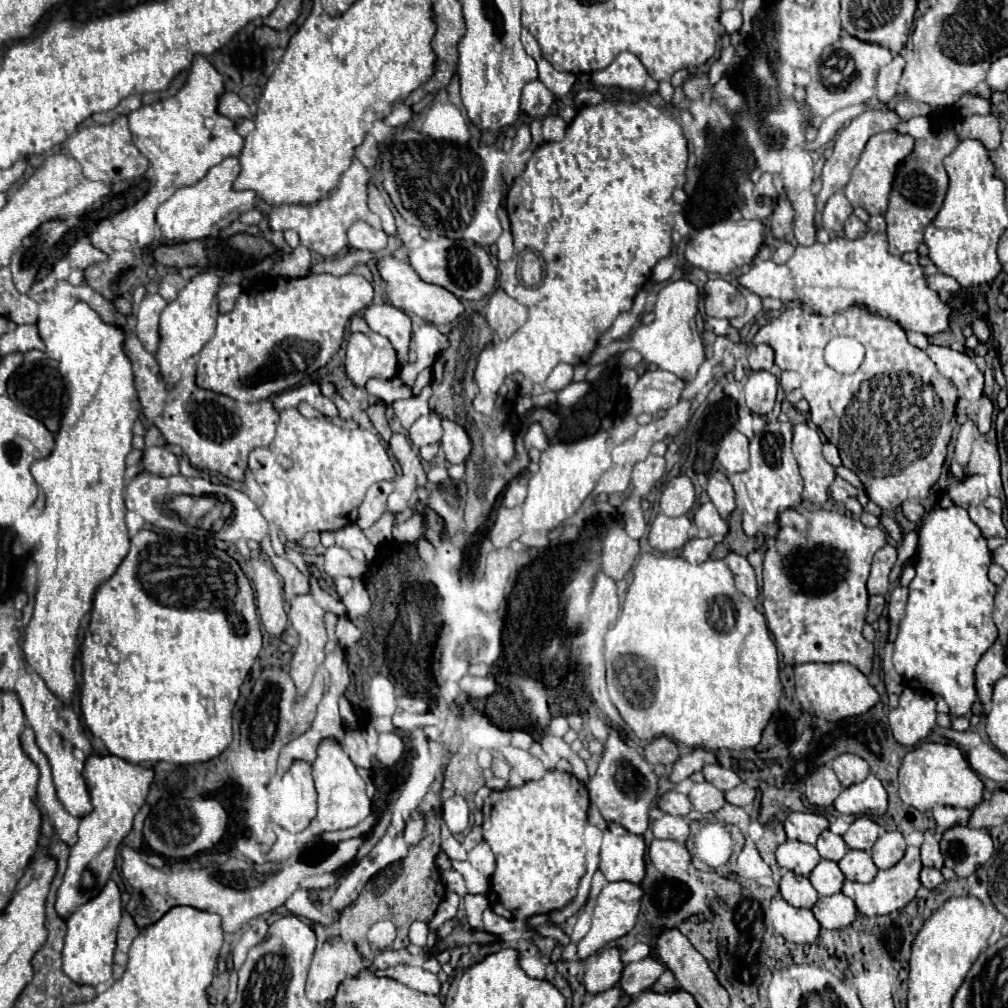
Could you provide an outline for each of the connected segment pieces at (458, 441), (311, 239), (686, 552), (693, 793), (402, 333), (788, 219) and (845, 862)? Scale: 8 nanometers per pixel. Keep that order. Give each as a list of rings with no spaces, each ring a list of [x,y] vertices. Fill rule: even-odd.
[[[442,418],[440,446],[442,446],[442,452],[448,460],[448,464],[462,464],[470,454],[470,440],[468,440],[466,430],[446,418]]]
[[[352,160],[350,168],[338,182],[338,188],[328,198],[314,204],[274,206],[274,210],[270,212],[270,228],[276,232],[294,230],[300,236],[302,246],[318,252],[320,256],[336,256],[342,248],[348,248],[346,232],[354,222],[364,220],[370,224],[380,224],[380,218],[368,210],[368,184],[370,172],[358,160]]]
[[[692,538],[682,548],[682,558],[688,560],[690,564],[698,564],[698,562],[704,562],[710,556],[712,548],[714,548],[712,538]]]
[[[710,782],[694,784],[688,794],[688,800],[690,800],[692,808],[702,814],[714,814],[726,804],[722,792],[718,788],[714,788]]]
[[[370,304],[364,310],[364,320],[374,332],[386,336],[392,342],[392,348],[398,356],[398,364],[406,366],[412,340],[410,316],[392,304]]]
[[[782,194],[778,198],[778,204],[770,216],[770,232],[776,238],[784,238],[792,230],[792,220],[794,220],[794,208],[792,202]]]
[[[848,850],[838,866],[850,882],[870,882],[876,874],[876,866],[870,856],[860,850]]]

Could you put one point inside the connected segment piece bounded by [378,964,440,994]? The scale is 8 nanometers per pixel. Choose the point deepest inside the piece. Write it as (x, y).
(414, 977)

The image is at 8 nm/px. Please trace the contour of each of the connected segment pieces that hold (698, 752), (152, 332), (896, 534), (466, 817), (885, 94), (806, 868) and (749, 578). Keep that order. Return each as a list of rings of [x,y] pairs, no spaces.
[[[702,748],[690,750],[690,752],[682,754],[678,758],[678,762],[674,764],[674,770],[670,774],[670,782],[678,784],[680,780],[684,780],[684,778],[700,772],[706,764],[716,764],[716,762],[718,762],[718,758],[712,752],[708,752],[708,750],[702,750]]]
[[[146,294],[146,298],[136,308],[136,336],[150,354],[158,352],[162,340],[158,330],[158,318],[164,306],[166,302],[160,298],[160,294]]]
[[[882,515],[880,517],[880,524],[885,527],[886,532],[889,534],[889,536],[891,536],[892,539],[894,539],[897,544],[899,544],[897,545],[897,547],[899,547],[900,544],[902,544],[903,542],[903,537],[899,524],[893,518],[887,515]]]
[[[452,796],[450,800],[442,802],[442,814],[446,820],[446,826],[452,834],[460,834],[468,830],[470,824],[470,808],[462,796]]]
[[[894,56],[894,60],[890,64],[880,68],[878,80],[876,80],[876,96],[880,102],[890,104],[894,100],[894,96],[898,94],[898,80],[902,76],[902,70],[904,70],[902,56]]]
[[[786,840],[776,848],[776,862],[780,868],[794,872],[798,876],[806,876],[818,862],[820,856],[814,846]]]
[[[728,554],[724,558],[726,566],[732,570],[734,574],[734,580],[736,580],[736,588],[748,596],[750,600],[756,600],[758,594],[760,594],[760,588],[758,588],[758,580],[756,580],[756,574],[752,570],[752,566],[748,564],[748,560],[744,556],[738,556],[738,554]]]

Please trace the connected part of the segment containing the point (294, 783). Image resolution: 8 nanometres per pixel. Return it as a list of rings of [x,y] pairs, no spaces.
[[[296,760],[284,772],[278,798],[272,808],[272,820],[288,832],[304,830],[316,816],[316,790],[308,762]]]

